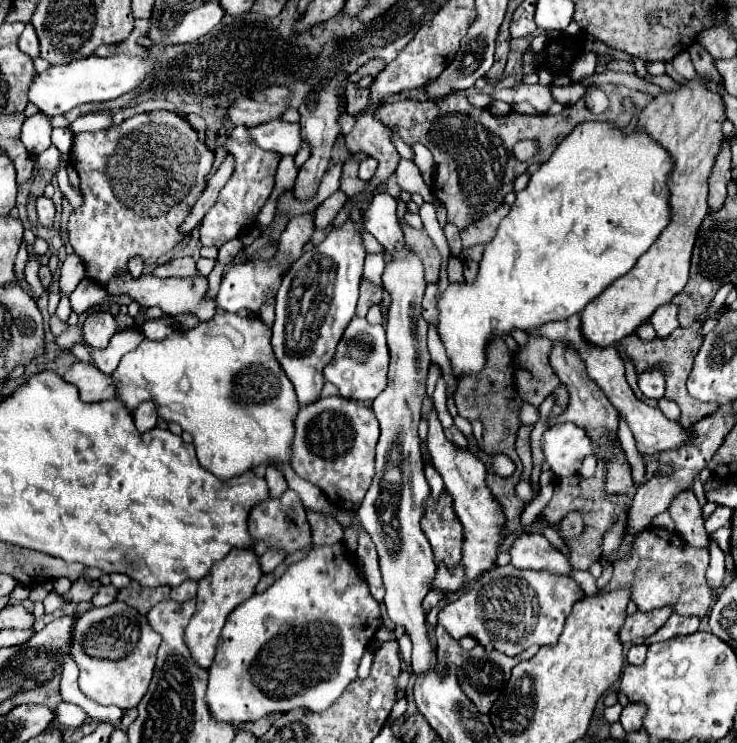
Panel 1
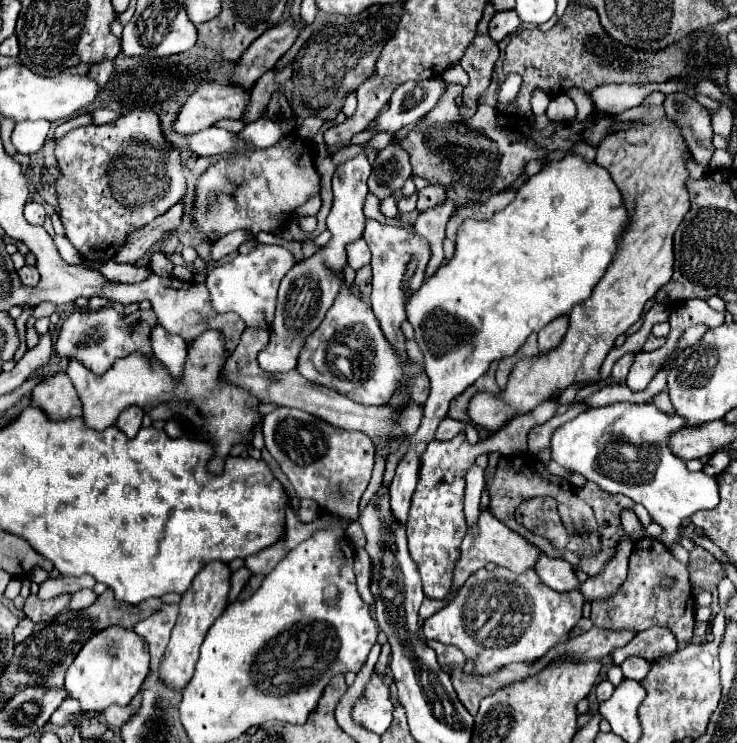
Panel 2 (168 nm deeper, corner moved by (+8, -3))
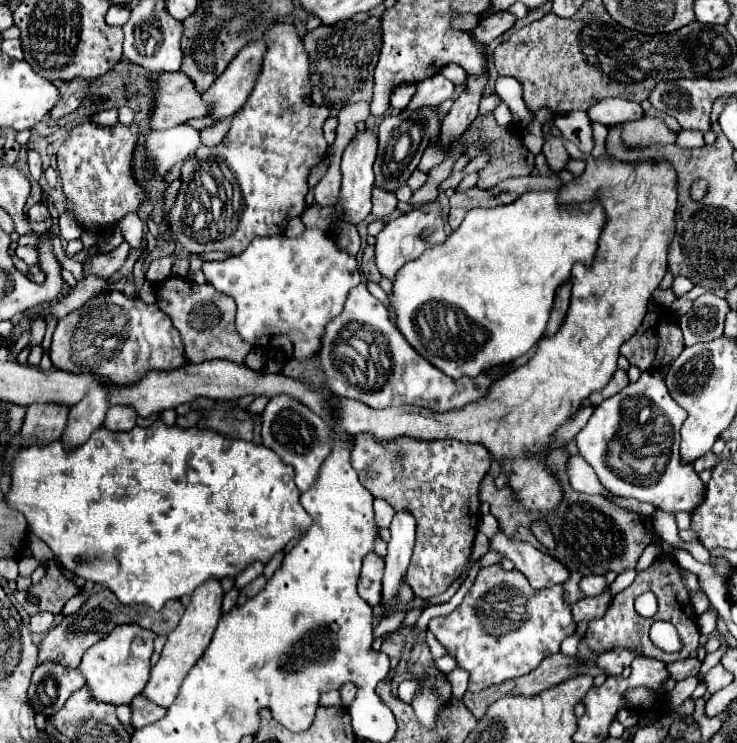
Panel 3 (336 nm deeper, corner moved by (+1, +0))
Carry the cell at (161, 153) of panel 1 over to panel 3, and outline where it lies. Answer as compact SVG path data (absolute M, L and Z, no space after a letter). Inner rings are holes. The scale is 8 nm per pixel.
M80 123L80 125L76 125L76 127L70 131L68 139L60 145L56 157L58 157L58 173L60 173L60 181L62 181L62 191L64 191L64 197L66 197L66 201L68 201L68 203L66 203L66 211L68 211L80 225L84 225L86 229L92 229L92 231L96 231L96 233L104 233L104 229L112 229L112 225L116 225L126 213L138 211L138 209L148 201L144 187L134 179L132 161L134 161L136 143L138 143L138 125L136 125L136 123L132 123L130 127L128 127L128 125L122 125L122 123L116 123L114 127L100 127L100 125L94 125L94 123Z

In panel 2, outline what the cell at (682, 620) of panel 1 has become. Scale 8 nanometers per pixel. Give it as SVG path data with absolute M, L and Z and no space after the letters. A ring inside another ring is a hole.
M649 628L633 636L633 640L611 652L613 664L619 666L627 656L641 656L645 660L659 660L661 656L671 656L677 650L677 640L667 628Z

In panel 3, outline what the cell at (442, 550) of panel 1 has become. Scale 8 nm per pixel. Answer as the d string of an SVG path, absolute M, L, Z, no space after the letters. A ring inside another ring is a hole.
M360 433L352 449L352 467L374 497L386 499L394 509L412 511L416 517L416 545L406 581L412 583L416 597L442 595L464 571L472 551L480 521L478 485L490 469L488 449L454 439L418 441L400 437L396 441L380 441Z

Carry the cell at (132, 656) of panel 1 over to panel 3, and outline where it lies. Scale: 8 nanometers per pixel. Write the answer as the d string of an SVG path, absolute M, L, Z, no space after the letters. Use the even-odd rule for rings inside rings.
M118 625L112 633L108 633L102 641L92 645L80 663L80 673L86 679L90 695L98 703L110 705L128 705L132 697L142 693L150 675L150 657L154 633L142 629L138 625Z

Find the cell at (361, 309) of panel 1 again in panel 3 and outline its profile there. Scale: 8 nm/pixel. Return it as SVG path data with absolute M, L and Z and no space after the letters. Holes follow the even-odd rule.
M366 247L364 249L364 257L362 257L362 273L364 273L364 277L366 277L366 281L374 281L374 283L380 283L380 279L382 279L382 275L378 273L378 269L376 269L376 261L374 261L374 247Z

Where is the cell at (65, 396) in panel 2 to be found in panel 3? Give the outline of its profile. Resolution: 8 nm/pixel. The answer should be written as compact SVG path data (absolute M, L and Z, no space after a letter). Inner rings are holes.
M32 403L28 405L22 425L22 445L50 443L62 437L68 423L70 407L56 403Z

